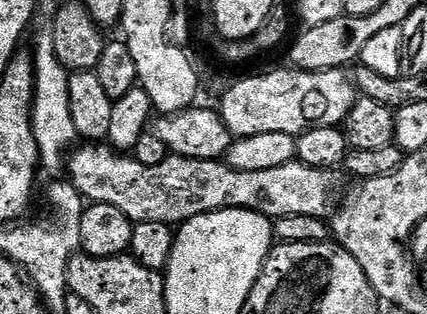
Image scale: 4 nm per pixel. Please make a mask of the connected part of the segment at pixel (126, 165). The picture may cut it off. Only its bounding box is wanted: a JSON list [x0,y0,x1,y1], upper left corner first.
[67,141,343,225]

